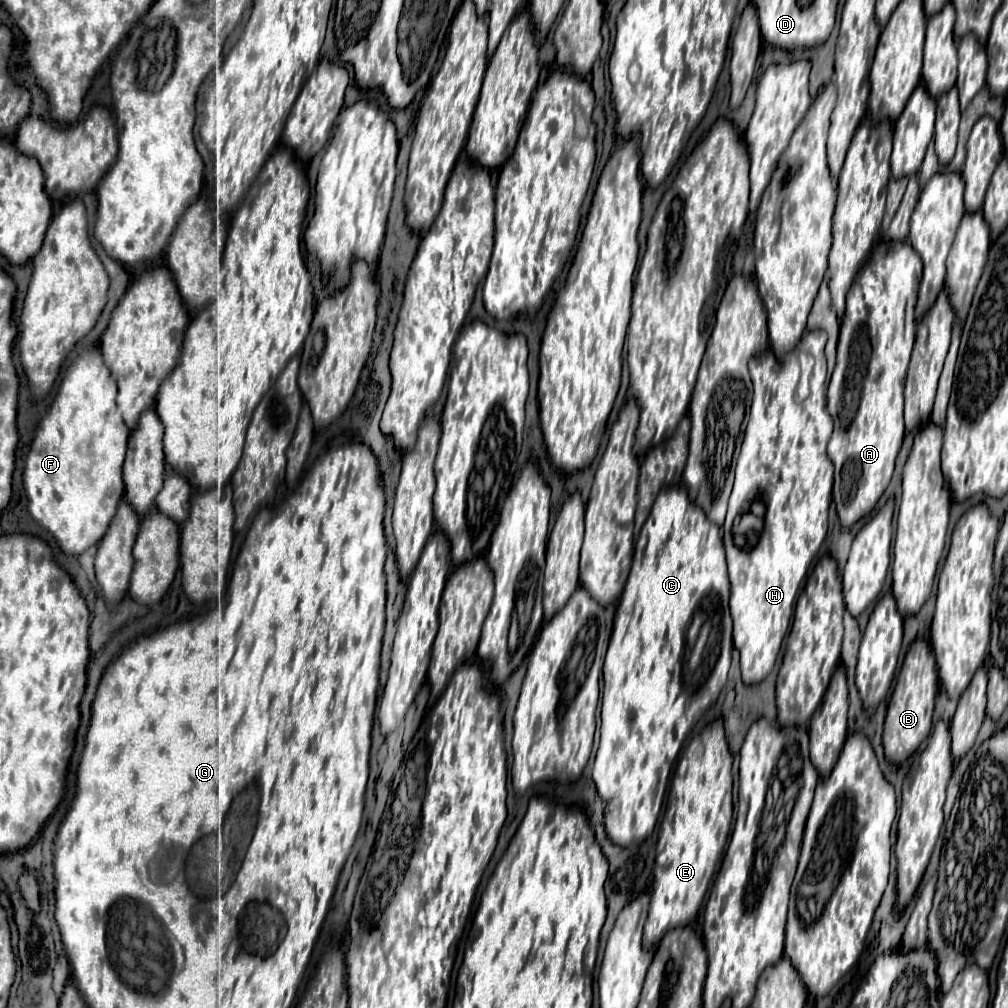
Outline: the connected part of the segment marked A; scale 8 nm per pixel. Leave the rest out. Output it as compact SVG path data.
M881 243L875 247L869 263L859 271L851 291L847 293L847 313L841 323L835 371L827 389L827 409L835 421L827 453L835 465L833 503L843 527L853 527L861 517L875 509L891 481L895 459L903 443L903 389L915 343L915 305L921 267L921 257L909 243Z

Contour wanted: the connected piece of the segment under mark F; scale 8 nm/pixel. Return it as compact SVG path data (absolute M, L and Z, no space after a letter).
M93 347L91 351L81 353L65 371L59 393L49 407L49 413L41 419L29 455L25 459L23 485L29 497L29 513L43 529L47 529L55 537L59 549L65 555L77 557L105 535L125 493L121 467L127 451L129 429L125 427L121 413L117 411L115 395L117 385L113 375L109 373L109 367L103 361L101 349Z

